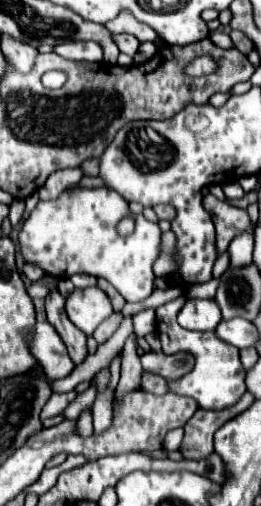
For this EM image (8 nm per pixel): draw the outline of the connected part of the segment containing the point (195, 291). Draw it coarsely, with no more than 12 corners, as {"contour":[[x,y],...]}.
{"contour":[[218,278],[193,285],[188,291],[190,299],[214,298]]}

